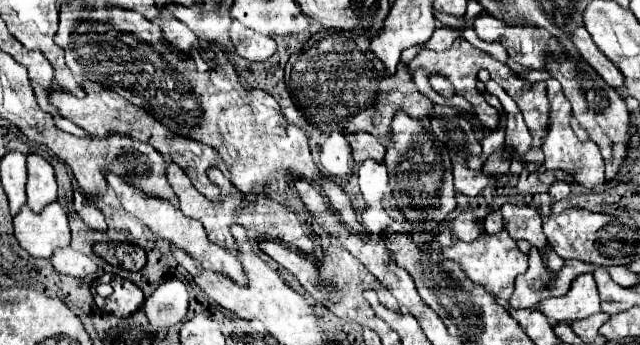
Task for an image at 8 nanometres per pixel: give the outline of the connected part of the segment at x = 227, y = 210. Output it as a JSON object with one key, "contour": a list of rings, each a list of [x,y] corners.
{"contour":[[[173,161],[167,163],[167,179],[179,199],[181,211],[191,219],[201,219],[213,243],[221,247],[235,247],[229,223],[237,221],[237,205],[233,203],[233,195],[239,193],[231,189],[229,193],[223,193],[221,203],[215,205],[207,197],[199,195],[199,191],[191,185],[189,177]]]}

